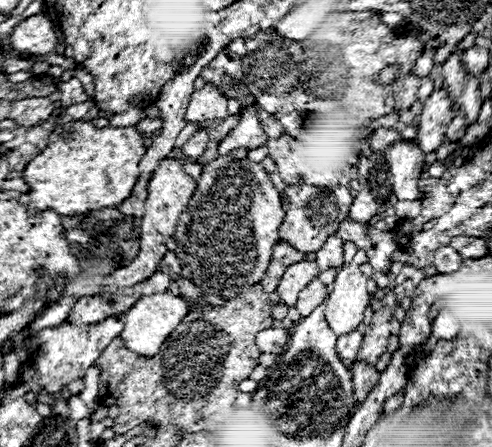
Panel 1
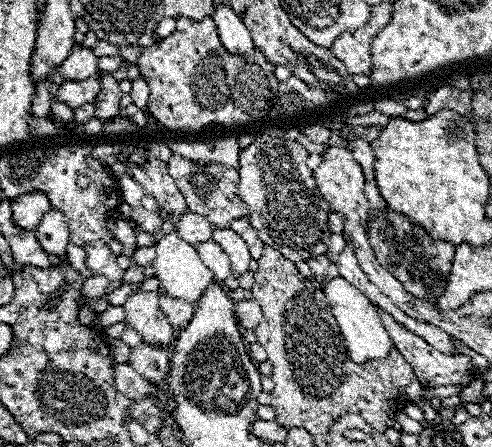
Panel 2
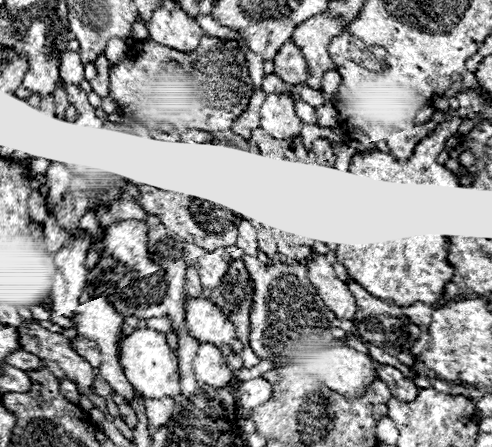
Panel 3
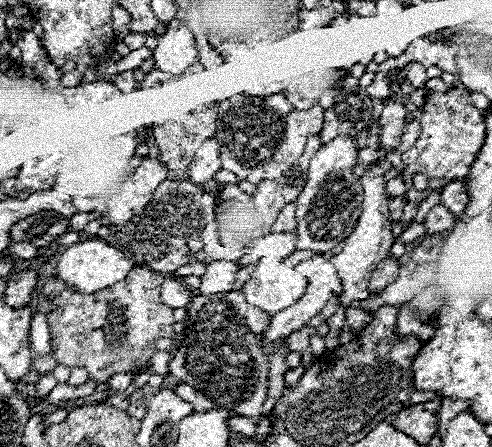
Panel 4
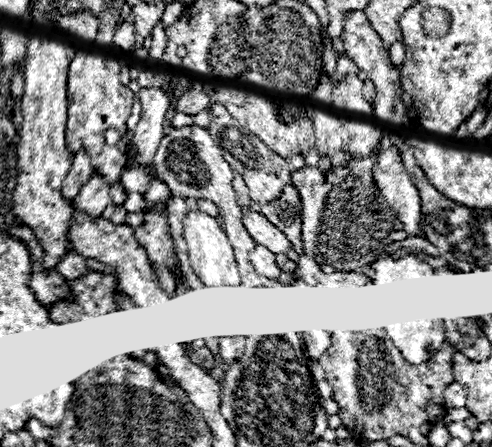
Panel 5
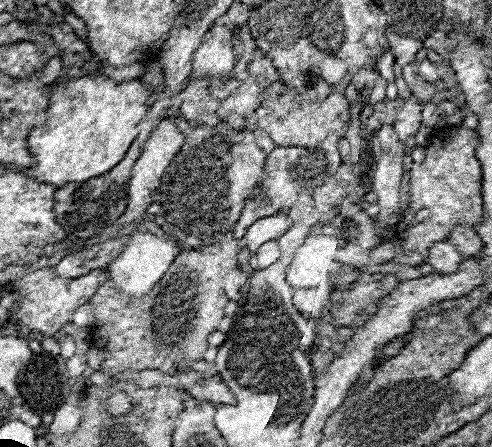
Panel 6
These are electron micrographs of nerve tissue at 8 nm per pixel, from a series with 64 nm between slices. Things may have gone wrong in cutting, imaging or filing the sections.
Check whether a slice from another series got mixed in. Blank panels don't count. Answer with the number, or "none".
none

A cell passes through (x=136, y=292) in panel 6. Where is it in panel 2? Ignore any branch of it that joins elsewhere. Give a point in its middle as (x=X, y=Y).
(x=360, y=323)

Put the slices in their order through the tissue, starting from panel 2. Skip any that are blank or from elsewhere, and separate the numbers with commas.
2, 1, 6, 5, 3, 4

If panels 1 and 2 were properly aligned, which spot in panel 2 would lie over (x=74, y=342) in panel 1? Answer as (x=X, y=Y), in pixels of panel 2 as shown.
(x=437, y=360)

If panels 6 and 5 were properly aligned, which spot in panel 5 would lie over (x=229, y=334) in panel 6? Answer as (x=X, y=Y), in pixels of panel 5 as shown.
(x=316, y=397)

